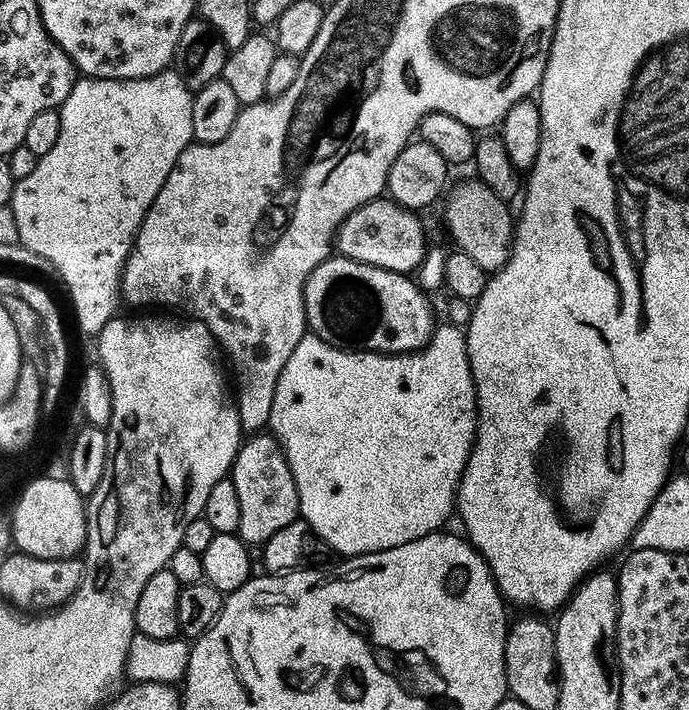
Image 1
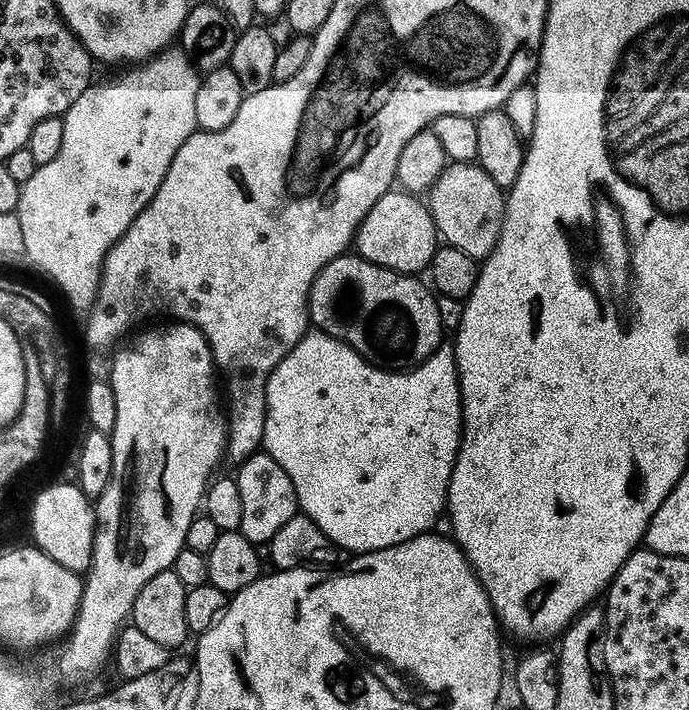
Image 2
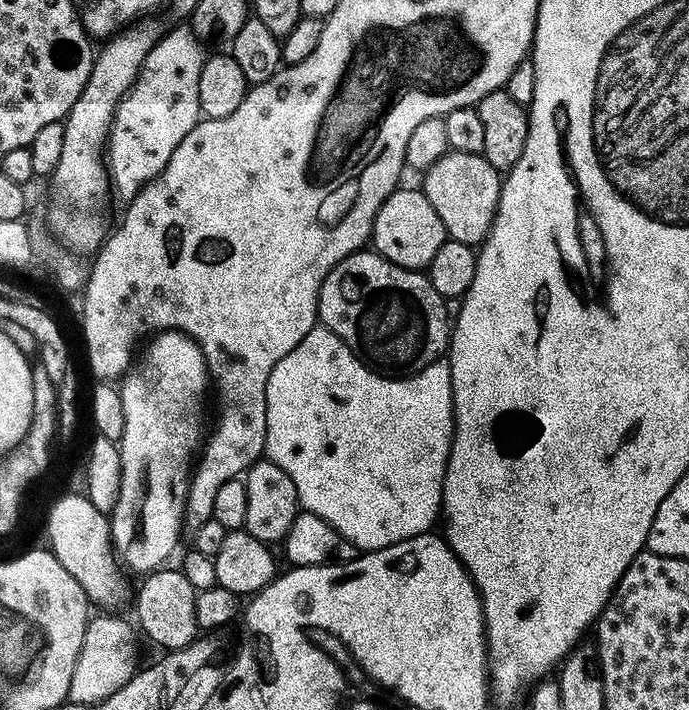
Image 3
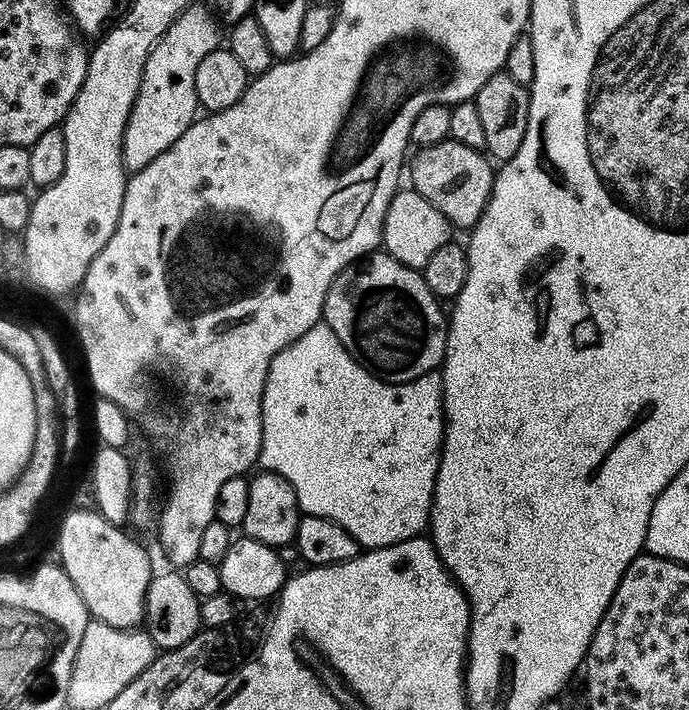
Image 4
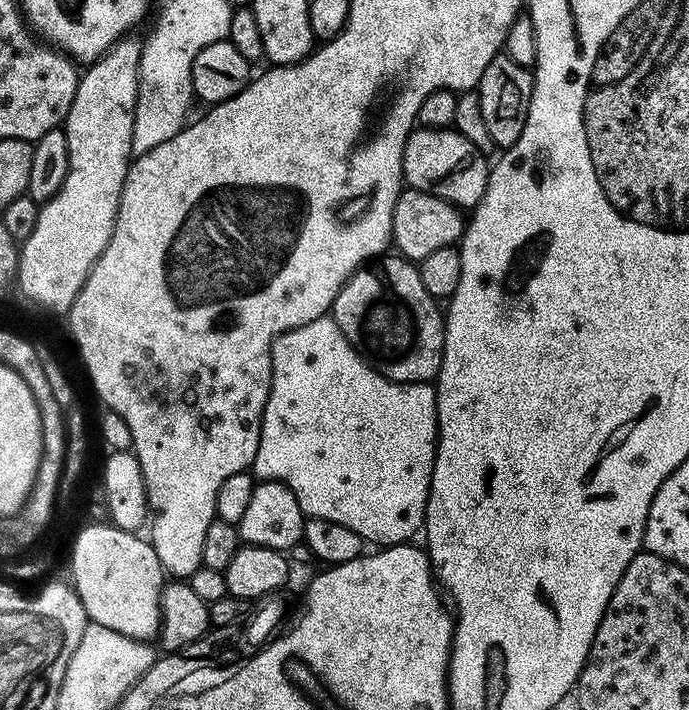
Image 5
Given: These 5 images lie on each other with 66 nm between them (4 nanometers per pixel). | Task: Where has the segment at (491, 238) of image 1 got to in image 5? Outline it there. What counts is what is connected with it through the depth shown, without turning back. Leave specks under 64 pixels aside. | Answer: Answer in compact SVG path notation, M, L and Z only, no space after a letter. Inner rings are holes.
M417 127L408 135L408 141L402 154L402 170L404 171L403 183L408 188L417 188L419 192L434 194L461 210L472 210L484 197L490 164L486 156L475 148L474 143L468 141L460 132L452 128Z

